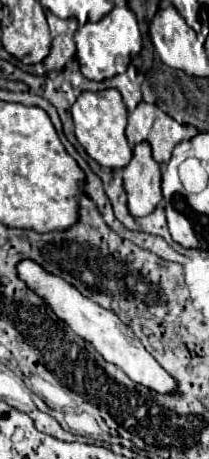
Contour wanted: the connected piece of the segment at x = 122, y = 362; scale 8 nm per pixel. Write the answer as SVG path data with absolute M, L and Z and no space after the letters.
M21 261L19 267L19 277L37 293L45 299L45 303L53 309L53 313L63 319L79 337L83 337L85 341L89 341L101 355L105 361L117 365L127 377L131 377L135 383L161 393L161 395L173 395L179 387L177 379L173 379L157 361L155 357L143 347L143 343L133 335L131 327L127 327L113 311L99 307L97 303L93 303L91 299L83 297L73 285L69 285L67 281L63 281L57 275L51 275L47 271L43 271L37 263L33 261Z

